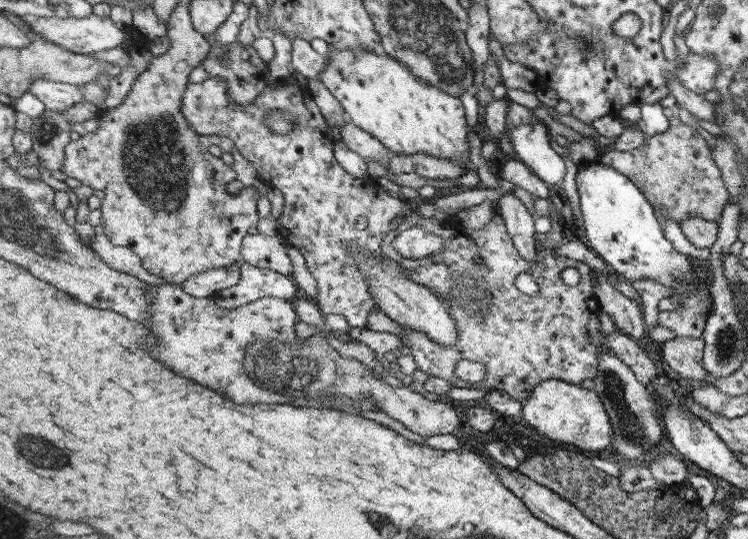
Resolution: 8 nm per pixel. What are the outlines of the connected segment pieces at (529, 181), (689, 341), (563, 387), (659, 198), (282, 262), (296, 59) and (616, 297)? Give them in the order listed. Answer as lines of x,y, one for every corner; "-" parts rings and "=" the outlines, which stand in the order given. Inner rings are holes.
508,159
504,168
503,182
508,185
519,185
533,192
536,197
547,198
550,196
550,186
534,170
527,166
521,159
=
676,337
665,341
661,345
662,361
670,368
678,379
700,381
713,384
715,381
708,371
703,369
704,339
690,337
=
562,380
541,382
524,403
523,418
529,424
534,424
542,434
550,436
554,441
576,445
583,450
602,450
610,444
614,436
611,417
603,405
603,399
592,389
581,384
572,384
=
680,113
669,122
670,129
652,136
648,144
641,148
642,152
612,149
600,155
600,162
626,175
640,187
653,208
661,208
672,220
680,223
697,216
718,223
731,194
712,160
711,148
696,130
680,121
=
264,234
249,235
243,244
245,261
260,268
272,269
283,275
292,277
294,262
288,254
288,245
279,235
264,236
=
295,38
293,41
292,66
305,75
311,82
321,80
321,74
327,67
328,58
312,48
312,42
=
594,271
596,285
596,296
599,298
603,311
610,316
616,328
624,334
632,335
634,338
646,336
642,312
640,306
626,296
622,296
612,283
606,273

